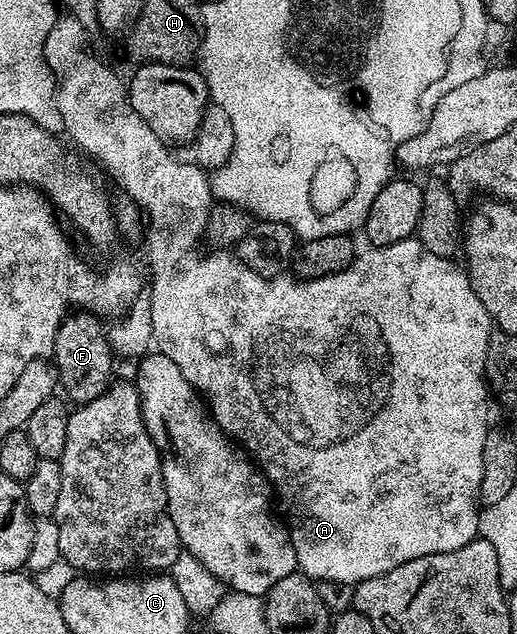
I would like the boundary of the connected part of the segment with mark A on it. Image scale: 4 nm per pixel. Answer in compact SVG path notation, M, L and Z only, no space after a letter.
M58 18L56 22L54 22L51 33L45 39L45 60L48 61L49 66L52 67L55 72L55 78L57 80L57 108L61 114L64 130L66 132L69 130L70 137L73 138L87 154L94 155L99 162L103 163L113 174L117 175L122 185L125 186L126 191L131 195L129 197L143 212L144 218L145 215L149 218L149 271L153 274L153 282L151 282L151 286L149 287L151 291L151 325L153 326L152 342L160 354L171 357L171 361L175 361L175 365L179 365L179 373L183 373L183 377L187 377L189 384L191 384L191 386L198 391L201 398L205 400L213 420L218 423L222 431L229 436L230 440L236 441L248 452L253 462L257 464L261 474L268 479L270 488L272 488L276 498L279 500L280 510L282 507L282 509L293 518L291 521L288 520L287 530L289 532L289 539L295 549L297 571L314 581L339 581L340 583L352 583L356 585L367 581L371 577L379 577L383 573L387 573L407 561L415 561L415 557L427 557L435 553L451 553L455 549L463 549L463 545L467 545L472 539L478 538L477 526L480 521L479 500L481 497L481 482L483 481L483 445L487 441L491 430L491 424L489 424L489 399L491 403L491 392L485 378L485 362L487 361L489 336L493 334L495 324L493 320L489 318L487 309L483 309L483 301L479 301L479 297L475 293L473 282L470 281L466 268L461 265L456 267L456 262L454 262L453 259L435 257L435 253L431 253L431 249L423 249L423 245L416 237L404 239L390 247L373 247L372 249L368 249L369 251L362 250L357 258L353 260L352 265L347 269L343 269L339 273L331 273L331 277L319 277L318 279L302 279L300 277L285 279L286 277L260 275L259 273L255 273L255 269L248 267L242 259L237 258L236 254L229 249L213 249L210 250L210 255L201 255L200 249L197 248L197 242L202 242L202 240L205 239L205 226L209 220L209 212L212 211L215 206L210 176L206 174L202 168L198 167L196 162L188 161L189 163L184 163L183 160L176 159L176 157L169 152L172 150L170 150L167 144L159 137L155 137L155 133L151 133L151 128L147 126L147 121L143 121L143 117L139 117L139 113L135 113L135 109L131 105L126 80L124 78L120 79L103 60L96 59L91 52L85 51L85 27L79 20Z

